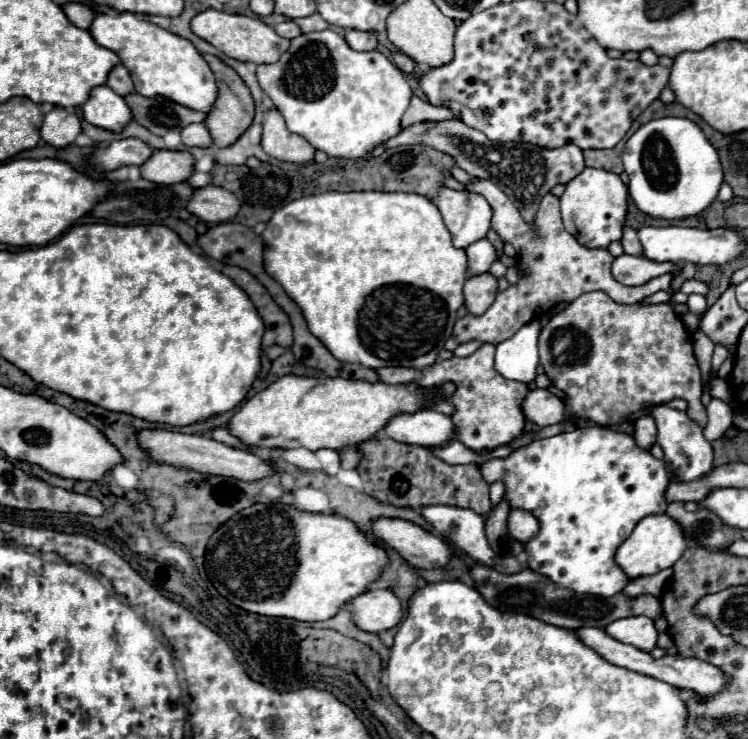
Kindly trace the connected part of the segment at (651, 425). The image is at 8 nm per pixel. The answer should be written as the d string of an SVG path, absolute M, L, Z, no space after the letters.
M643 413L637 421L635 421L635 441L639 447L643 449L649 449L653 443L655 443L655 435L657 435L657 429L655 429L655 421L651 415Z

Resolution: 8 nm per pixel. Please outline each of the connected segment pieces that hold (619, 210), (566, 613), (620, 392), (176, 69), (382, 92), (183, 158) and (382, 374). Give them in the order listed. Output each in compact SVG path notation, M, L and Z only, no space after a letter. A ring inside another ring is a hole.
M585 167L585 171L575 177L573 181L567 183L567 189L561 197L561 215L563 215L563 225L565 229L581 239L579 243L591 249L605 249L611 241L621 241L623 235L623 223L625 223L625 213L627 213L627 187L619 179L619 175L605 171L605 169L591 169Z
M475 565L471 569L475 587L479 593L483 593L485 601L495 605L499 611L513 611L513 613L523 613L537 617L545 623L565 627L565 629L579 629L579 627L607 627L609 623L623 619L623 617L633 617L633 615L645 615L651 619L657 619L661 613L659 601L653 595L639 595L639 597L629 597L625 593L617 593L611 597L599 597L593 595L593 609L591 609L591 595L581 595L571 589L555 585L549 577L533 571L533 569L523 569L513 575L499 573L493 567L485 565ZM577 597L577 601L575 601Z
M603 291L583 293L569 303L561 313L553 315L539 335L539 355L545 375L553 385L567 393L567 417L587 417L601 425L619 423L625 415L641 411L647 403L665 403L685 399L693 409L693 421L699 427L707 425L705 407L701 405L701 371L693 355L691 335L669 303L623 305L615 303Z
M129 12L97 13L89 33L97 45L107 47L119 55L121 63L131 73L135 91L139 95L161 95L203 113L207 113L207 109L211 109L215 103L215 77L191 41L141 19L139 14Z
M331 29L291 39L291 47L277 63L257 67L257 79L291 133L341 159L361 159L395 137L413 97L403 73L383 53L359 53Z
M155 151L141 167L141 175L147 181L161 185L173 185L187 181L193 173L193 155L189 151Z
M383 367L383 369L377 369L377 373L379 373L379 381L391 383L391 385L413 383L419 377L419 371L411 367Z

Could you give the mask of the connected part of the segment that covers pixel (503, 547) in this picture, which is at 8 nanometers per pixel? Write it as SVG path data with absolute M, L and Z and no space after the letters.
M503 497L497 507L493 507L487 515L487 539L489 545L499 555L519 555L523 545L515 541L507 531L507 517L511 513L509 501Z

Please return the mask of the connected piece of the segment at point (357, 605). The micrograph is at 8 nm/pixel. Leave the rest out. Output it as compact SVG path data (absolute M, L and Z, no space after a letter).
M371 589L349 603L353 621L359 629L379 633L395 627L403 617L401 599L393 589Z

